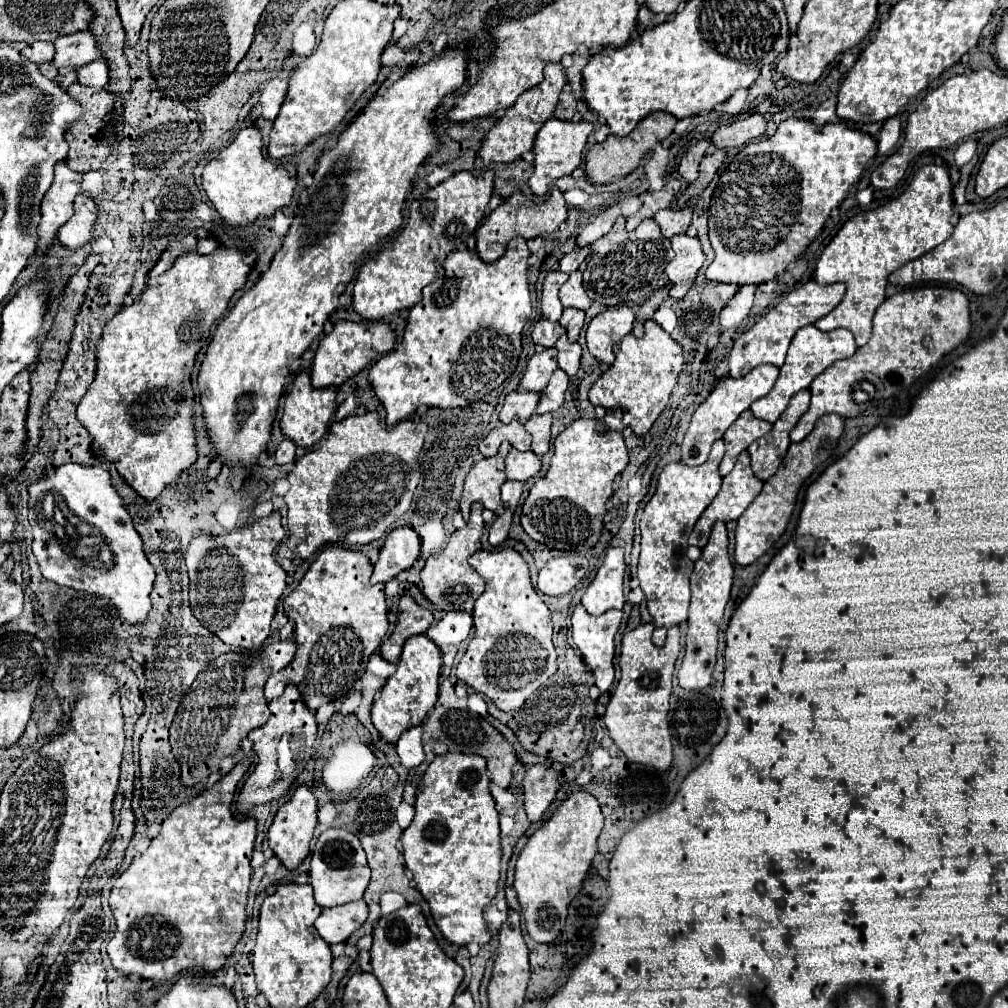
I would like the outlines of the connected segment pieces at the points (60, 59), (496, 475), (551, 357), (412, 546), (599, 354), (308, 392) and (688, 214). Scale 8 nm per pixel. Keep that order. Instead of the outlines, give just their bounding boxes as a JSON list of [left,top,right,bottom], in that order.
[[52,30,100,68],[460,442,512,520],[520,348,558,392],[372,526,420,584],[586,306,634,364],[280,372,336,448],[654,208,692,238]]

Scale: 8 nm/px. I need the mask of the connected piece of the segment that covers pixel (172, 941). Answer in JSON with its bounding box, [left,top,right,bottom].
[108,758,256,986]

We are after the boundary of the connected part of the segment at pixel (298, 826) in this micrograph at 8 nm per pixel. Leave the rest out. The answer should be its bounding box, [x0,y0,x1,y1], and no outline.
[268,786,318,870]

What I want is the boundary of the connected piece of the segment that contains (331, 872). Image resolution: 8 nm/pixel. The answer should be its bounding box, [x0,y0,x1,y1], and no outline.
[310,828,370,908]

